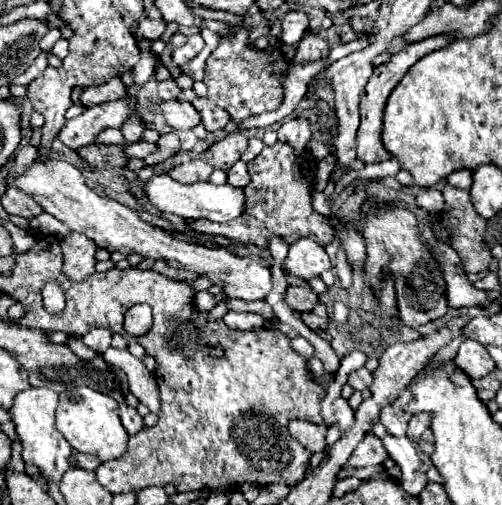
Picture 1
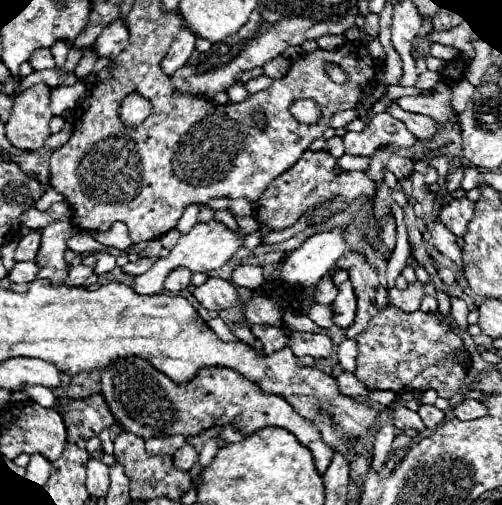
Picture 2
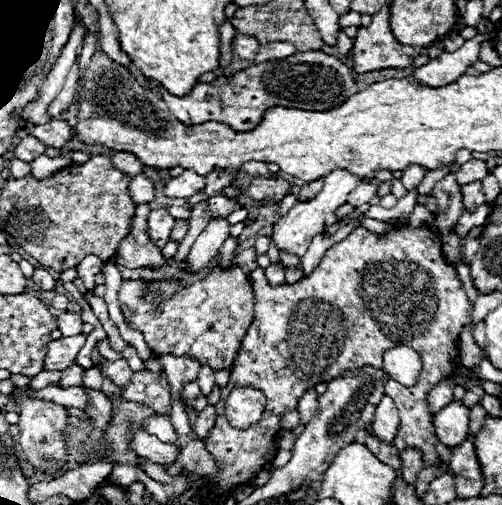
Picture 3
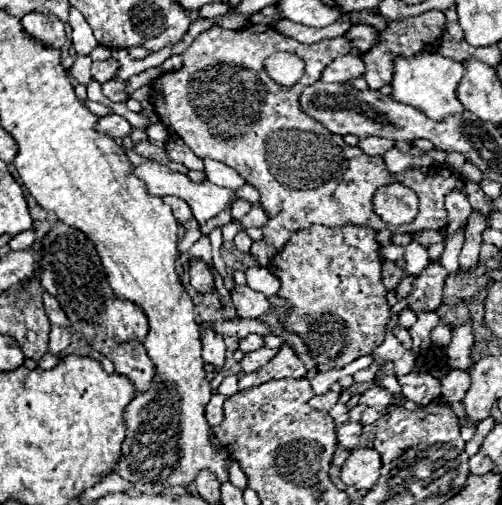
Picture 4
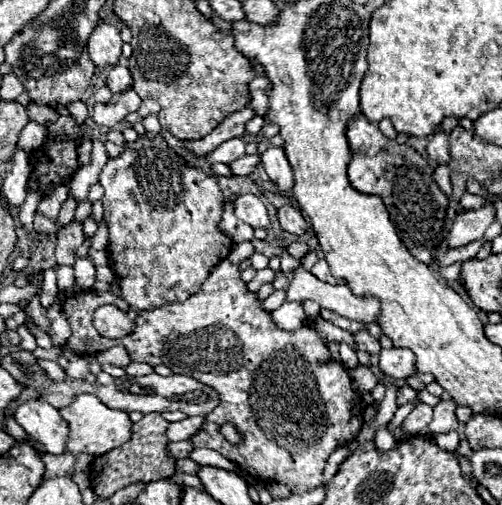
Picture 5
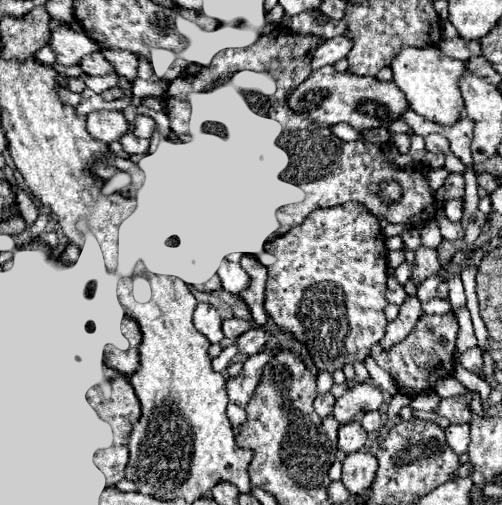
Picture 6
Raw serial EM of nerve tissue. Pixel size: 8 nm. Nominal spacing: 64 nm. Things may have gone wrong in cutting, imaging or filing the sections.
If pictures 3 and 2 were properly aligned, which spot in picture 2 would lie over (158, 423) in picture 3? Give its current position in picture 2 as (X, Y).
(388, 129)

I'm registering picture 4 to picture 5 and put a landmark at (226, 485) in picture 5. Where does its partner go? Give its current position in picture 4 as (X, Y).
(298, 10)

